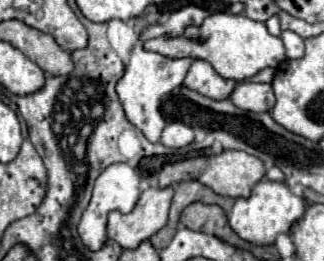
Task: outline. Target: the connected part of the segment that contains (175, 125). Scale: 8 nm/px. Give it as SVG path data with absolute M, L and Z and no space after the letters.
M171 122L163 130L161 144L167 148L183 148L183 146L189 146L193 138L195 138L193 128L187 128L185 124L179 124L179 122Z

